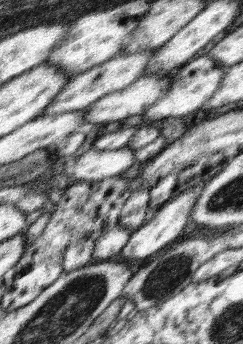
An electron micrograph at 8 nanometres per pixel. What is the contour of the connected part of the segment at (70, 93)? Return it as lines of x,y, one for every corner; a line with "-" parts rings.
151,49
139,51
138,53
131,53
129,55
119,54
117,57
111,58
110,61
103,62
101,65
94,66
93,69
87,70
85,73
75,75
67,82
62,92
55,98
51,105
47,106
45,114
53,115
55,113
63,113
67,111
74,111
85,109
90,106
95,100
107,96
111,92
125,88
132,82
143,77
147,64
153,56

